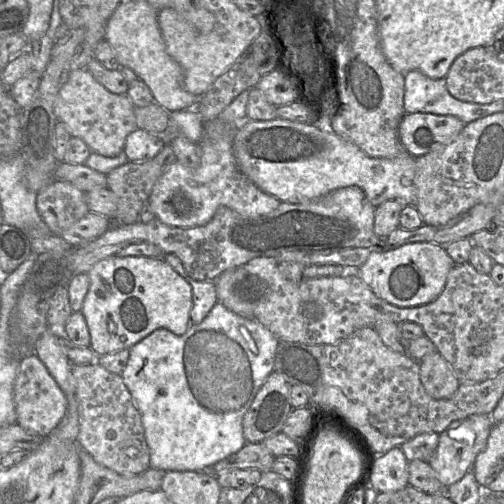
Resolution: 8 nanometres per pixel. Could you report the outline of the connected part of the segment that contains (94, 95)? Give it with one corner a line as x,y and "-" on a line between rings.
87,68
71,71
58,93
55,114
64,122
72,137
82,139
92,152
115,157
124,149
127,136
138,127
135,106
126,94
114,94
100,84

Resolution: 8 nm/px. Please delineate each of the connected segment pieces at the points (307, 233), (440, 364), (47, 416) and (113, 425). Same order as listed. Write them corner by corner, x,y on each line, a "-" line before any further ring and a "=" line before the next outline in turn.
349,186
309,201
280,202
273,212
255,218
221,206
203,226
173,227
156,218
149,223
137,221
128,226
110,228
91,242
74,247
76,249
72,248
69,269
74,276
88,274
97,262
138,243
152,243
164,254
176,255
187,274
197,281
214,281
222,272
241,267
254,258
273,258
278,264
293,261
303,266
334,264
360,268
374,252
386,252
416,242
447,246
459,239
469,238
482,229
490,228
497,214
494,205
478,203
443,226
423,224
415,230
399,227
390,235
379,237
374,231
375,210
376,207
367,199
362,189
=
438,351
427,354
417,362
422,385
432,398
448,399
456,393
460,382
451,366
=
31,354
21,360
14,385
16,423
24,430
47,438
58,427
67,411
67,398
46,366
=
99,358
95,362
72,365
79,412
77,443
100,465
123,476
137,475
150,468
140,413
121,375
106,370
99,364

